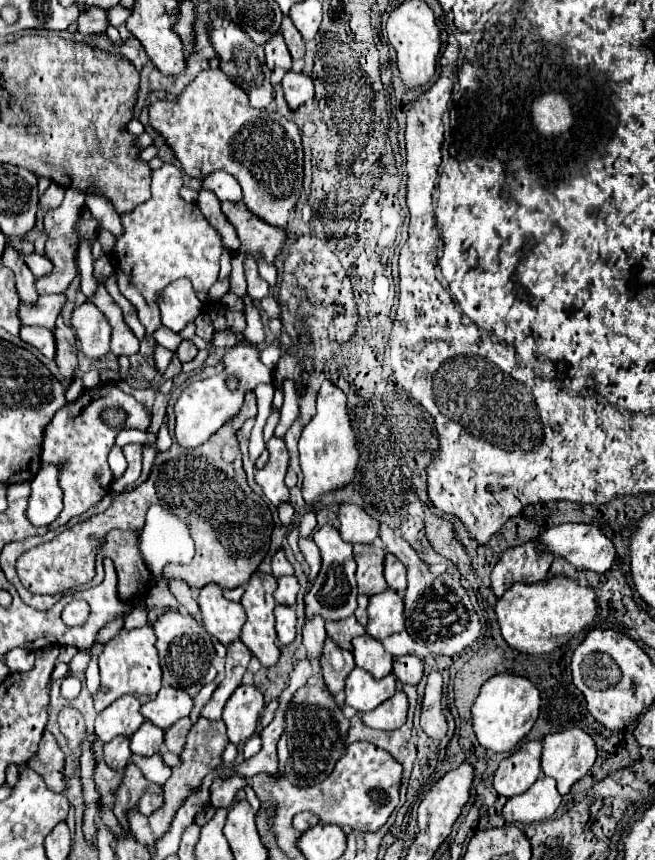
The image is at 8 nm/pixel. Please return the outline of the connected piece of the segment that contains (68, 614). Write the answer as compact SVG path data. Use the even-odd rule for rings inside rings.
M72 600L62 612L62 620L70 626L82 624L86 620L86 616L88 616L88 604L84 600Z

